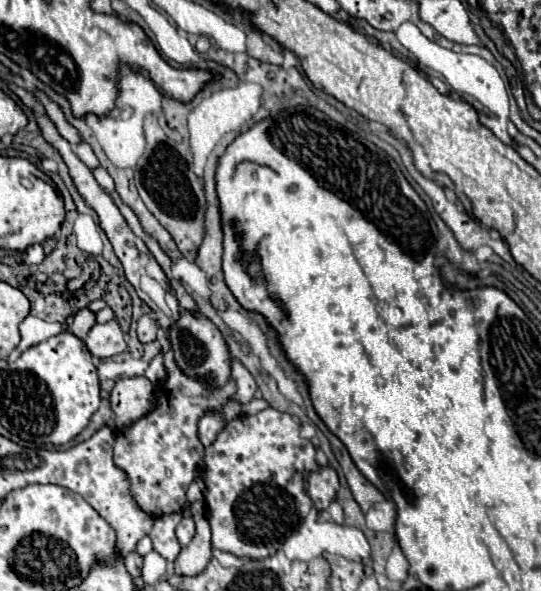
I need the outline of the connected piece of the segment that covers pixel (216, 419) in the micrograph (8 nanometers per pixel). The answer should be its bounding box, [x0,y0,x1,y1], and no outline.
[198,414,226,446]

